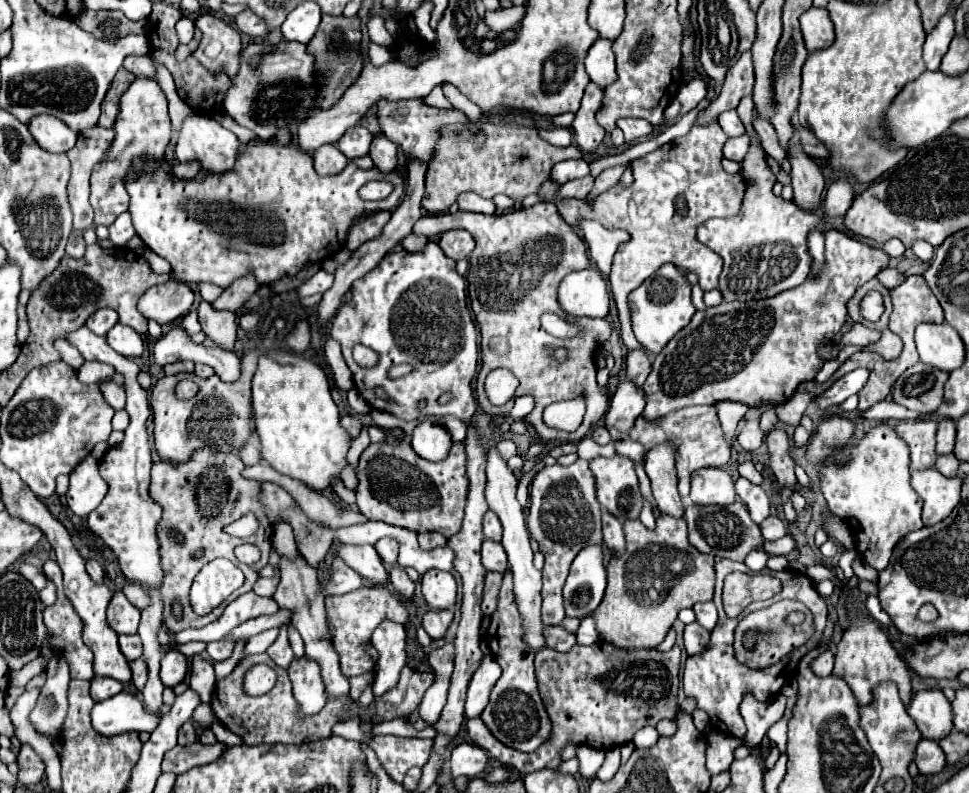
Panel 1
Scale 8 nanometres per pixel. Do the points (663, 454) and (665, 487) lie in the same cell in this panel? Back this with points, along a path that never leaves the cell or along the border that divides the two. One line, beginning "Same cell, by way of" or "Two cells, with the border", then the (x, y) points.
Same cell, by way of (661, 471)

